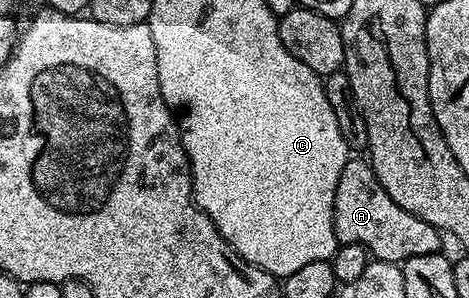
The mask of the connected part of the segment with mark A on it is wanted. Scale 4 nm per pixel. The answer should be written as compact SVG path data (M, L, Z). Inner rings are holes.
M351 157L344 165L344 173L338 182L336 201L334 202L334 232L339 244L358 243L366 248L375 260L399 265L412 257L436 255L443 250L443 236L438 230L432 225L428 225L428 221L420 221L420 217L408 213L408 209L400 209L400 205L396 205L396 201L392 201L392 197L388 197L388 193L384 193L384 185L380 185L376 173L365 158Z

